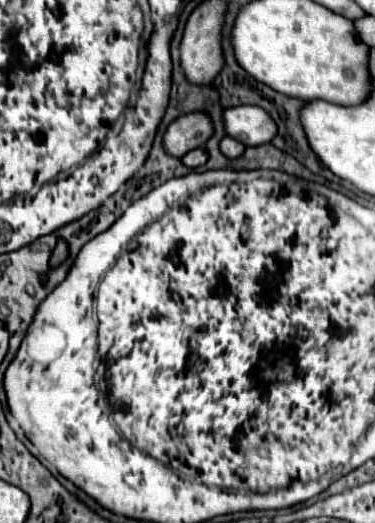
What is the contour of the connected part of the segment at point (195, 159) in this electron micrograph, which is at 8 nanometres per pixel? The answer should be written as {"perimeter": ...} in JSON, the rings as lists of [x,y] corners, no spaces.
{"perimeter":[[[194,149],[194,151],[190,151],[186,157],[182,157],[182,163],[184,163],[186,167],[190,167],[190,169],[196,169],[196,167],[204,165],[206,159],[208,159],[208,155],[206,155],[204,149]]]}

